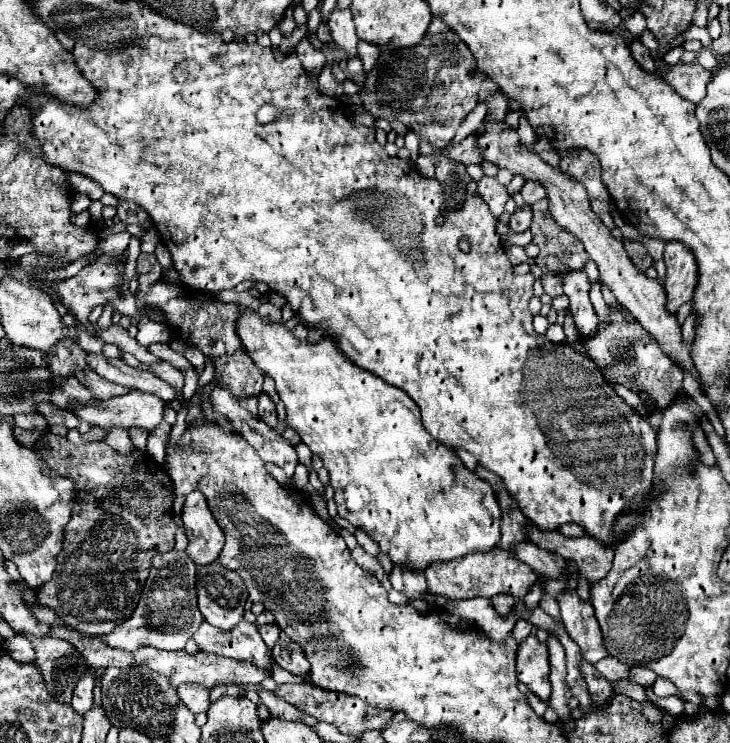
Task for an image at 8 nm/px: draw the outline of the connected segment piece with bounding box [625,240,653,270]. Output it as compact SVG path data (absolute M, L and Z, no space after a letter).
M625 240L625 248L629 250L629 256L633 260L633 264L639 268L639 270L647 270L651 264L653 264L653 258L647 254L647 250L639 244L639 242L631 242Z

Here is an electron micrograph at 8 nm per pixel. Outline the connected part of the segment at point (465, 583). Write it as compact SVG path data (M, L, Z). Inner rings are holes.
M495 548L489 552L469 554L467 558L459 558L459 562L451 562L451 566L435 566L435 570L427 570L425 574L429 592L435 596L445 596L449 600L465 600L465 598L493 598L495 594L511 594L515 600L525 600L531 592L537 574L525 562L519 562L513 554Z

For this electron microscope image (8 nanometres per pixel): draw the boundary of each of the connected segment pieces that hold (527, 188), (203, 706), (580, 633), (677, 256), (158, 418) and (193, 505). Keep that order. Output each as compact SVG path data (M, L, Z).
M527 180L519 194L523 196L523 200L525 200L527 204L535 204L537 200L543 200L543 198L545 198L543 186L539 186L539 182L535 182L535 180Z
M181 684L177 688L177 696L181 698L181 702L193 712L207 712L209 708L209 690L203 686L195 686L195 684Z
M561 592L557 596L557 602L561 606L561 622L567 628L569 636L579 644L581 656L593 664L603 660L607 656L607 650L591 602L583 602L575 592Z
M665 242L663 260L667 264L667 310L677 312L681 304L693 298L699 280L695 254L681 242Z
M131 390L129 394L105 400L101 406L73 406L71 410L85 422L101 428L145 428L153 430L163 422L169 404L155 394Z
M193 490L185 498L181 520L185 524L185 534L189 538L187 554L193 558L193 562L195 564L215 562L225 544L225 536L217 526L215 518L211 516L201 490Z

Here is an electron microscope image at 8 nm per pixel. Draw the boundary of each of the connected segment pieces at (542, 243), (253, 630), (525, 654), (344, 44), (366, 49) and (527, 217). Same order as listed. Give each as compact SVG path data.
M541 208L539 214L535 214L535 218L539 218L539 220L533 220L533 224L531 224L531 234L533 234L533 242L541 248L541 252L539 252L539 256L535 258L535 262L537 262L537 266L543 270L541 282L543 282L545 292L547 292L551 298L555 298L555 296L561 296L561 294L563 294L561 278L563 278L565 270L567 270L567 268L571 268L571 270L583 268L585 262L587 262L587 252L583 250L583 244L581 244L573 234L569 234L567 230L563 230L561 226L555 224L555 220L551 218L551 214L547 214L545 208Z
M241 620L233 630L215 630L211 624L203 622L199 630L195 632L193 640L203 652L227 656L233 660L245 660L245 656L251 656L251 662L257 668L273 670L273 656L271 650L265 646L265 642L259 636L259 630L255 624Z
M527 636L517 650L517 678L545 704L551 696L549 684L549 662L547 646L541 644L535 636Z
M349 8L345 10L333 10L329 16L329 30L333 36L333 42L337 46L341 46L347 54L355 54L357 52L357 34L355 34L355 24L351 18Z
M361 40L359 42L359 57L363 64L373 64L379 58L379 46Z
M523 206L521 210L515 210L509 220L509 228L513 232L525 232L531 224L531 206Z

